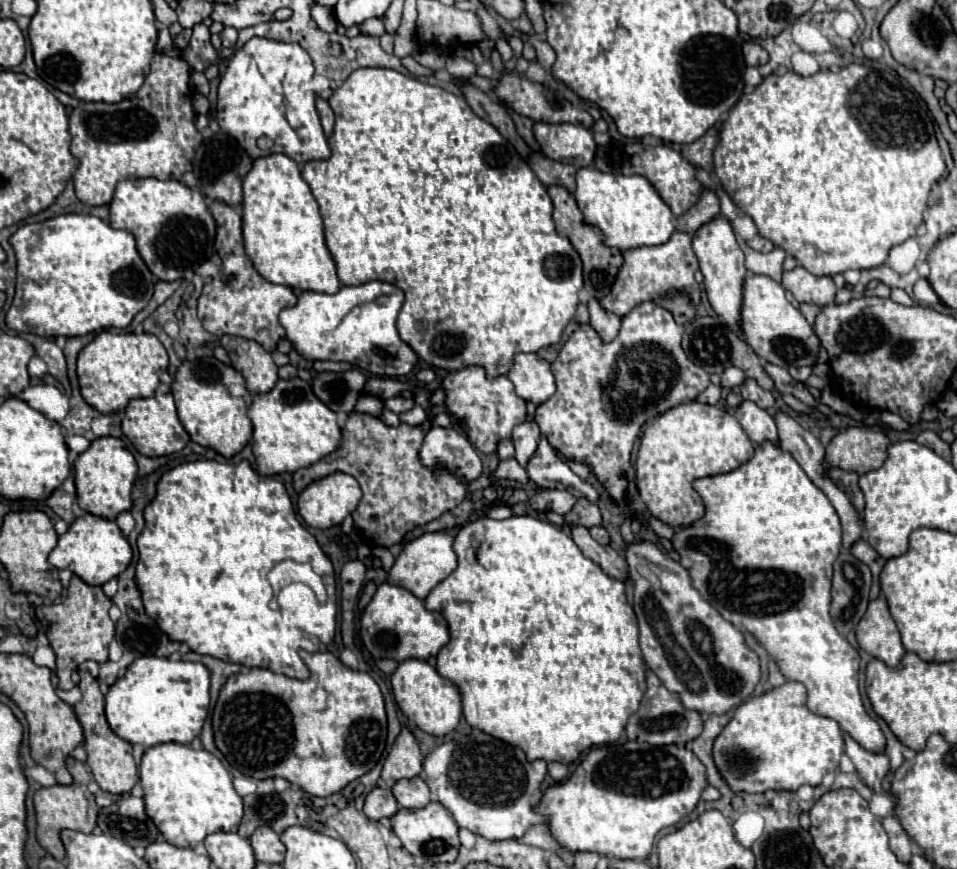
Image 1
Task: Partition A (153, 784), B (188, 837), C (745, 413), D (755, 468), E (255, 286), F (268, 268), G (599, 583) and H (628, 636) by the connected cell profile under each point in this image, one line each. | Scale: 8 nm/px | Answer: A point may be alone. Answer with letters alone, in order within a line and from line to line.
A B
C
D
E
F
G H

